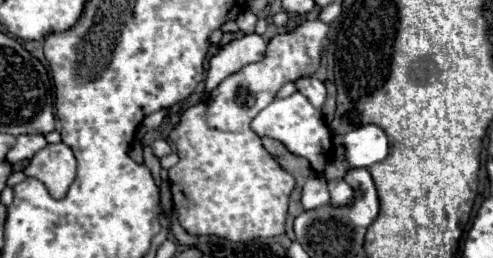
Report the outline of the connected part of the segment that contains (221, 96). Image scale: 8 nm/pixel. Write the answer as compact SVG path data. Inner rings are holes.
M320 20L284 30L270 40L264 60L228 76L206 104L196 104L182 114L180 124L170 134L170 144L174 144L180 162L168 170L168 176L174 210L188 234L212 234L232 242L284 234L294 178L262 146L262 138L250 128L250 122L262 106L274 100L282 84L318 70L326 32L328 24Z

